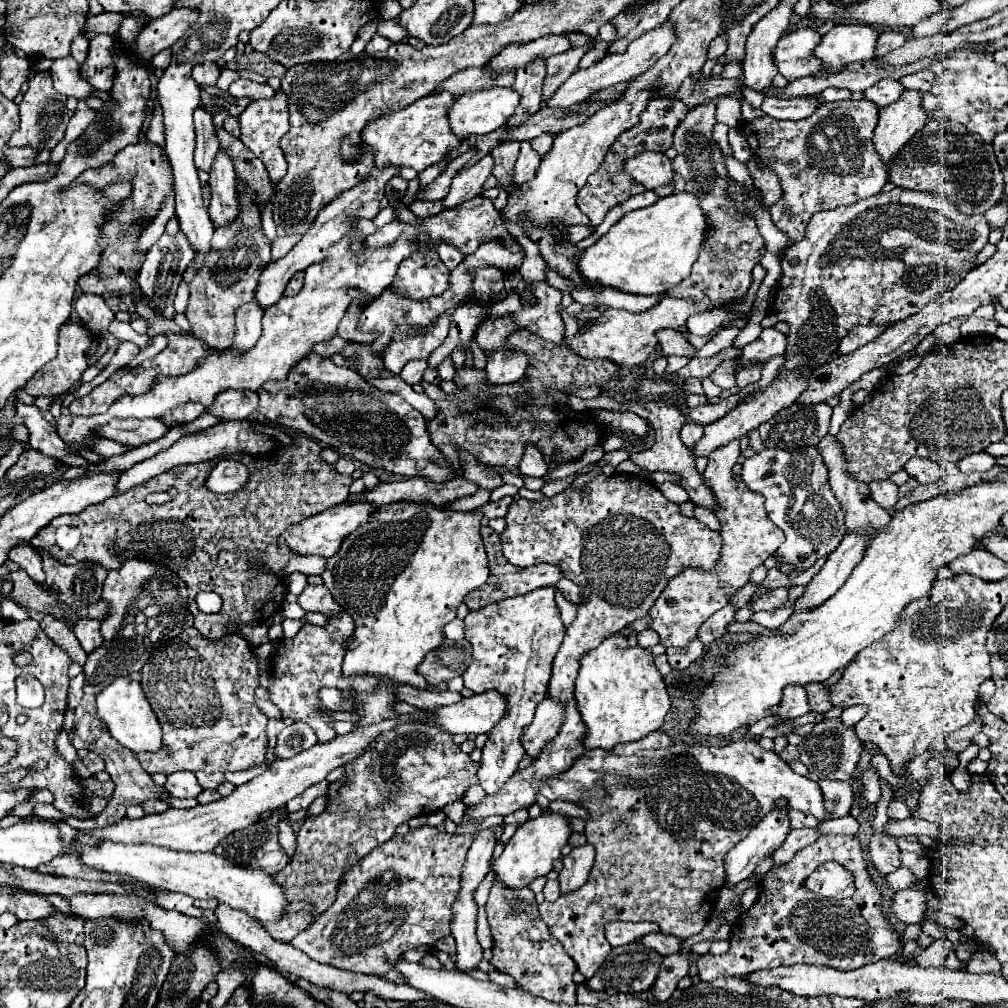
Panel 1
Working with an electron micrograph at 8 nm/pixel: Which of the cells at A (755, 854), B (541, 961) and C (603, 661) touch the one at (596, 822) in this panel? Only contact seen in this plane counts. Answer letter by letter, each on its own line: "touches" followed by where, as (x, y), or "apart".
A: touches (741, 840)
B: touches (556, 938)
C: touches (621, 743)

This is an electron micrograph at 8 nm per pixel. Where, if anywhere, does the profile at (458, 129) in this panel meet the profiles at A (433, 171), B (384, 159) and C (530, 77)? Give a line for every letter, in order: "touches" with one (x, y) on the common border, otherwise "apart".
A: apart
B: touches (449, 123)
C: touches (515, 107)

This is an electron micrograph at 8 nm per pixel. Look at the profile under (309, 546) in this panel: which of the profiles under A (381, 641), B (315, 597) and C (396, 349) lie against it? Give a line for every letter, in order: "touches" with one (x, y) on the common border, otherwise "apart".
A: touches (352, 533)
B: apart
C: apart

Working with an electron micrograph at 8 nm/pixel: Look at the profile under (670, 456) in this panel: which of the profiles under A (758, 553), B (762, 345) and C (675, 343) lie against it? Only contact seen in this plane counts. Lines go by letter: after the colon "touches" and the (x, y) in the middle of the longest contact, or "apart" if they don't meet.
A: touches (710, 491)
B: apart
C: apart

